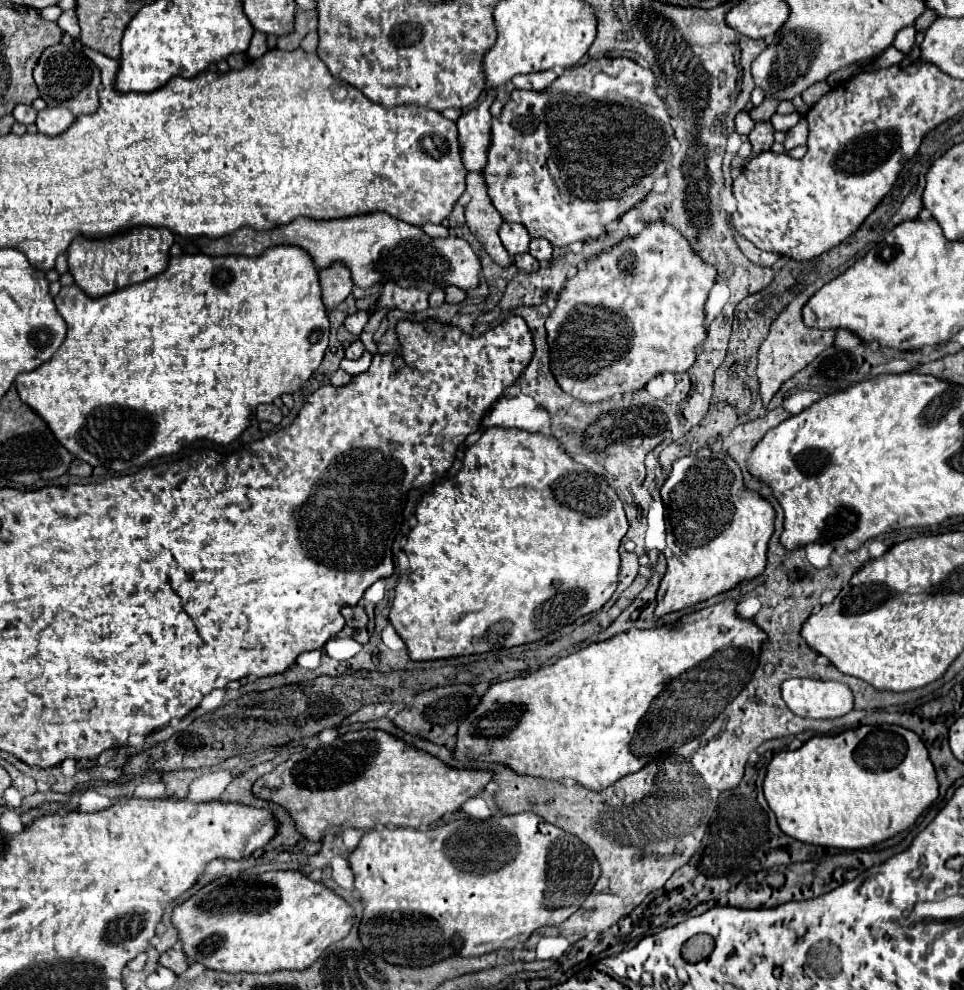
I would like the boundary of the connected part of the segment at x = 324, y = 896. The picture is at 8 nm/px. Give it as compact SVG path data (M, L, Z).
M301 870L287 872L265 872L259 876L243 876L239 880L217 878L203 886L187 902L175 906L173 924L183 940L183 950L191 962L201 962L211 970L223 972L277 972L277 970L305 970L309 968L327 946L343 940L355 924L355 908L349 906L341 896L313 882Z

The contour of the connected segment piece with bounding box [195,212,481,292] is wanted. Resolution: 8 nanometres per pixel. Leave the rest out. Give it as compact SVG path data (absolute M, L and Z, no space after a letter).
M373 212L365 216L351 216L341 220L313 220L297 218L287 226L273 230L253 230L243 226L227 238L195 238L195 246L203 254L245 254L259 256L263 250L275 244L295 244L307 250L317 268L327 268L333 262L343 262L351 270L355 286L369 288L375 282L395 282L399 286L417 286L431 292L433 288L459 286L463 290L475 288L479 282L479 258L471 246L461 238L431 238L421 228L401 222L385 212Z

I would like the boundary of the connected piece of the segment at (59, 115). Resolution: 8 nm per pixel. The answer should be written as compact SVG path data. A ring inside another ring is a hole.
M45 108L37 114L37 128L45 136L63 134L73 122L75 116L67 108Z

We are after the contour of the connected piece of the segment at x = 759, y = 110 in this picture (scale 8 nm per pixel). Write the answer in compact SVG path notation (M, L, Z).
M765 98L765 102L761 106L757 106L757 108L753 108L749 114L751 114L751 118L755 122L763 122L763 120L767 122L777 112L777 106L779 106L779 102L775 98Z

